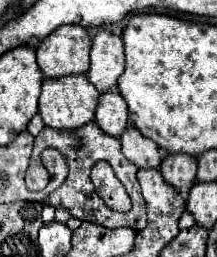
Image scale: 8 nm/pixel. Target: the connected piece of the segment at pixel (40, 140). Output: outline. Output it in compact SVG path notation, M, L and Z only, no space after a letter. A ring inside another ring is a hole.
M94 121L90 125L78 127L76 131L62 131L62 129L52 129L52 127L44 127L42 133L38 133L36 141L34 141L34 151L32 151L32 159L30 159L30 167L26 173L26 185L30 187L31 191L43 190L49 182L49 174L40 161L40 155L44 149L56 149L66 157L68 163L68 177L64 181L62 187L58 187L58 191L54 191L48 197L48 203L54 207L66 207L70 209L72 217L80 219L80 221L92 221L104 227L130 227L134 231L144 229L146 225L146 201L140 193L140 185L136 181L136 167L122 155L120 151L120 141L118 137L106 135ZM96 161L108 161L116 173L116 177L120 179L120 183L128 189L128 195L132 199L132 209L128 213L118 213L112 211L104 205L104 201L100 197L96 197L94 185L90 181L90 169Z

